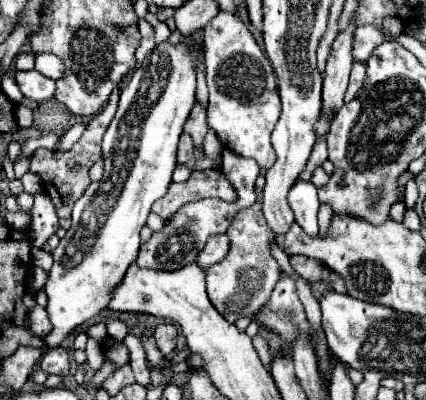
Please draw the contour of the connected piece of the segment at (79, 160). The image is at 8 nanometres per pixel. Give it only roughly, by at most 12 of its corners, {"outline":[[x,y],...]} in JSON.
{"outline":[[121,85],[69,151],[37,149],[31,173],[53,199],[59,225],[89,187],[101,139],[115,117]]}

